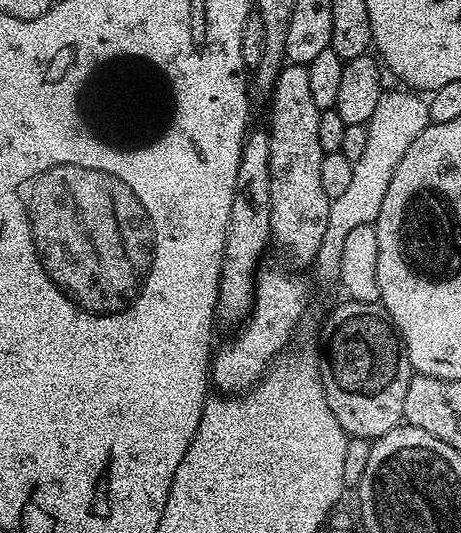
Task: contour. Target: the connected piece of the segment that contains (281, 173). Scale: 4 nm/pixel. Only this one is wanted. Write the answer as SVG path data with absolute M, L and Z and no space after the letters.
M291 63L285 64L284 68L280 70L276 85L273 87L270 94L272 100L272 127L267 130L270 143L270 227L271 240L280 244L280 249L293 261L296 265L311 266L315 262L318 255L318 247L322 247L322 234L326 232L326 223L328 222L328 207L329 200L326 191L322 191L322 159L325 153L318 143L318 119L320 118L320 109L314 107L314 95L310 91L310 75L308 74L308 67L306 65L294 65Z

